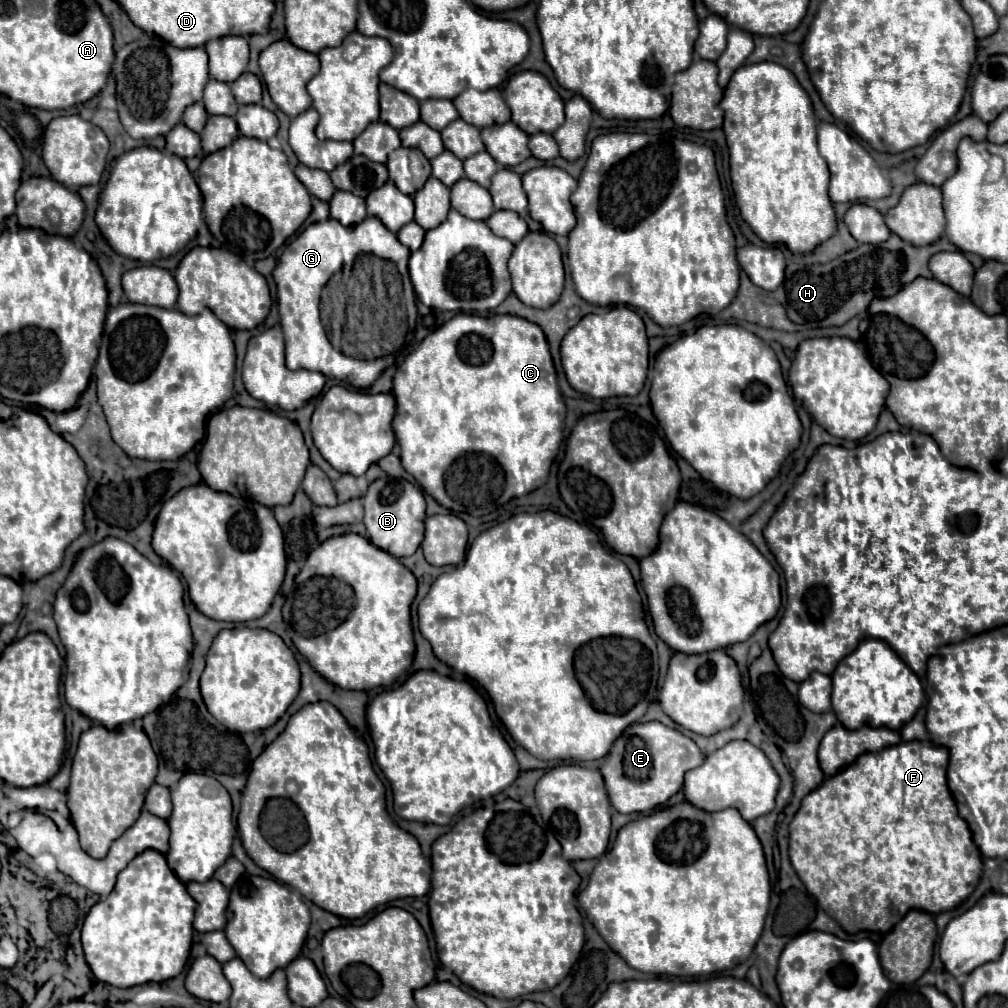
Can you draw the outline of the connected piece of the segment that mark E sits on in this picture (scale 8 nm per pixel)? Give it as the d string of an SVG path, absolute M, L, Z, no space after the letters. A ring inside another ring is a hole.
M644 722L632 724L624 730L624 734L612 744L600 772L606 782L610 804L622 814L632 814L648 812L664 804L670 796L682 790L684 772L698 768L702 762L704 754L694 740L662 722Z

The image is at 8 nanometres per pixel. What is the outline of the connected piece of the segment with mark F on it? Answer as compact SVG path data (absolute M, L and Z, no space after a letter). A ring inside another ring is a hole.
M900 742L896 746L888 746L880 752L868 752L856 758L856 762L852 762L846 770L842 770L840 774L824 780L824 784L820 788L816 788L814 792L810 792L804 800L800 810L796 812L796 816L790 822L790 862L794 866L794 870L798 872L800 880L804 882L806 890L818 900L818 904L850 934L854 932L890 932L894 928L894 924L898 924L908 910L922 910L928 914L940 914L946 910L952 910L954 906L958 906L962 900L966 900L982 874L982 856L980 850L976 848L976 844L972 842L972 832L968 828L968 824L958 816L958 808L956 802L948 790L946 784L946 768L948 768L948 750L946 748L938 748L932 744L924 744L924 742Z

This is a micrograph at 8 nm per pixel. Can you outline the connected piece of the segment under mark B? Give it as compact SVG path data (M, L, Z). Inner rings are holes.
M380 476L370 484L366 496L362 496L362 504L364 504L364 526L374 546L396 558L412 556L416 552L416 548L424 538L424 518L426 518L426 502L420 488L402 478Z

